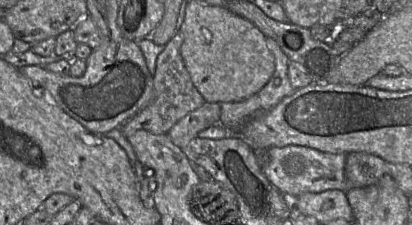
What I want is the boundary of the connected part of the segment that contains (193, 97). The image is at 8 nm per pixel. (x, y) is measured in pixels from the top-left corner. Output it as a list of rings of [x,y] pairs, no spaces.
[[[177,32],[159,54],[153,74],[154,96],[143,110],[120,128],[125,137],[138,130],[145,130],[156,135],[168,134],[180,119],[205,103],[203,96],[194,86],[183,61],[180,52],[182,43],[183,36]]]

